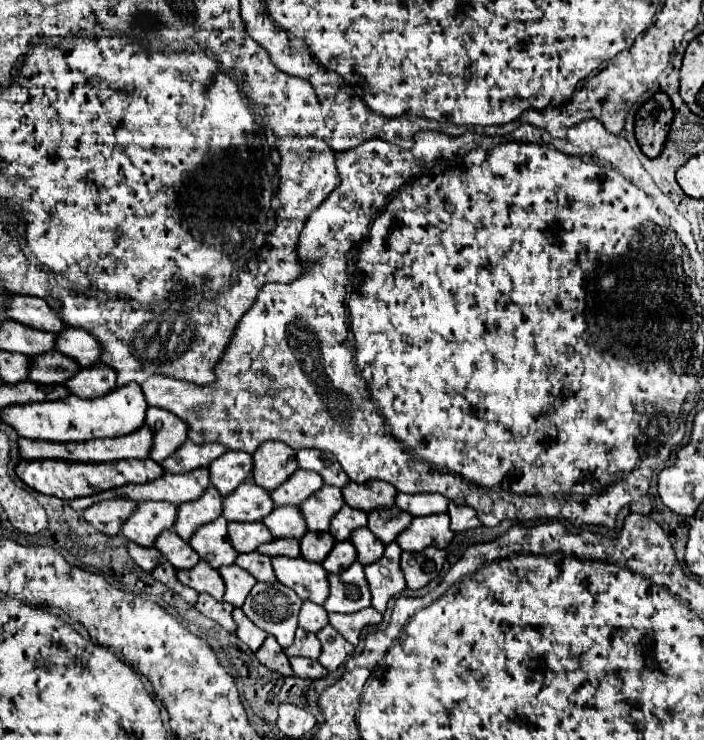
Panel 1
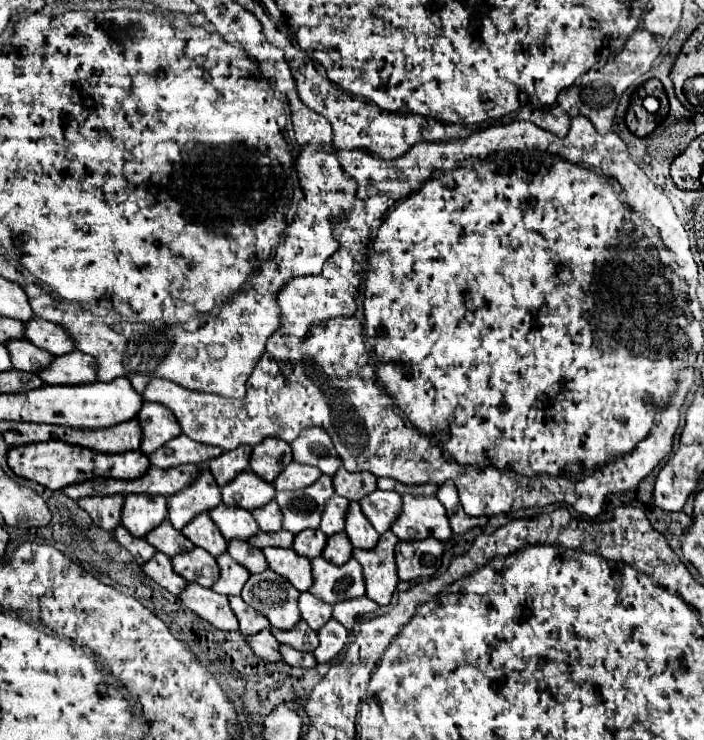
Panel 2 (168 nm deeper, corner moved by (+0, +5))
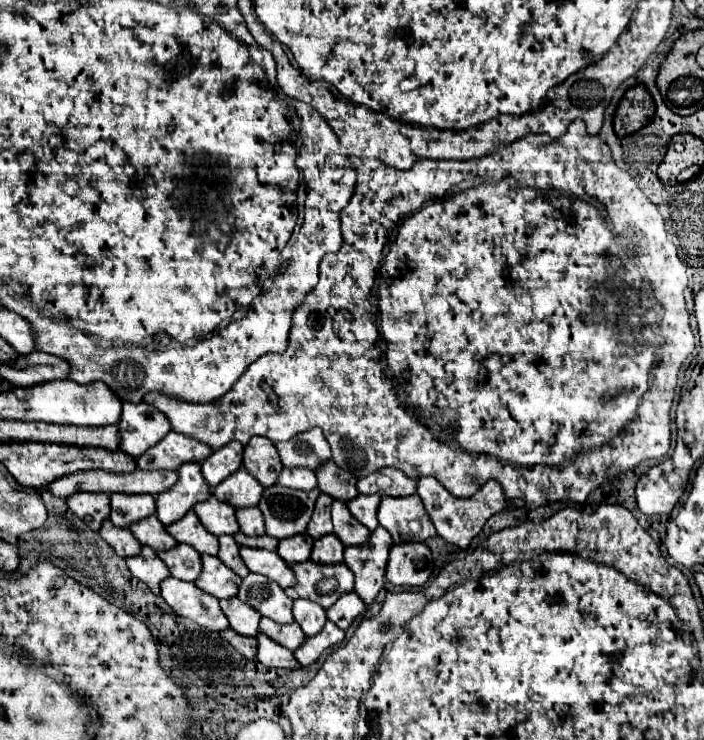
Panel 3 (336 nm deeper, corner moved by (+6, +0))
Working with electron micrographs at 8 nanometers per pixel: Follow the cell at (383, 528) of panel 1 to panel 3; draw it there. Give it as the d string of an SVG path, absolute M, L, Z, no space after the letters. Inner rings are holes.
M359 494L351 502L347 502L347 506L349 506L349 512L363 526L367 526L369 530L375 530L379 526L379 522L377 522L377 506L379 506L379 500L381 500L379 494L369 494L369 496Z

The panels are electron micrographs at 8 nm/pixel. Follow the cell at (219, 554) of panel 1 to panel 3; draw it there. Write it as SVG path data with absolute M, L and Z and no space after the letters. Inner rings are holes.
M189 510L181 520L177 520L175 524L167 526L167 532L177 540L177 542L185 542L189 546L193 546L199 554L217 554L217 536L211 534L209 530L203 528L203 524L199 522L197 514L193 510Z

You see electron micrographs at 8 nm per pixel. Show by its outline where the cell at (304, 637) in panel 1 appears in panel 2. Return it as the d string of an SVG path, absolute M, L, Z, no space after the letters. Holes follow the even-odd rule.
M303 619L289 631L273 629L273 635L281 645L289 645L289 647L299 649L299 651L315 651L315 647L319 645L317 631L309 629L309 625L305 625Z

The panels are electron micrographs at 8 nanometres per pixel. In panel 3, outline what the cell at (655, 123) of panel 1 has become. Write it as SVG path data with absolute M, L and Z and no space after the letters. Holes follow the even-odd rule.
M633 86L625 92L625 96L619 102L617 116L613 120L613 128L617 136L627 136L651 122L655 114L655 104L651 94L647 92L645 86Z

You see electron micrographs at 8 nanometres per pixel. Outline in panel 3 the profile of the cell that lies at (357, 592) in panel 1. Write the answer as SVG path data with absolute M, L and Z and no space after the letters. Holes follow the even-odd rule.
M307 560L291 564L289 568L293 570L297 584L287 588L285 592L293 600L307 598L321 604L323 608L329 608L341 594L353 590L353 574L345 564L319 566L317 562Z

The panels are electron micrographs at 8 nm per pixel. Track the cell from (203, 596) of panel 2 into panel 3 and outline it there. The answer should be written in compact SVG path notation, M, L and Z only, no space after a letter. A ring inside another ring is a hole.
M173 576L161 582L163 600L175 610L175 614L197 622L203 628L221 632L227 628L227 616L219 608L219 600L191 582L177 580Z

